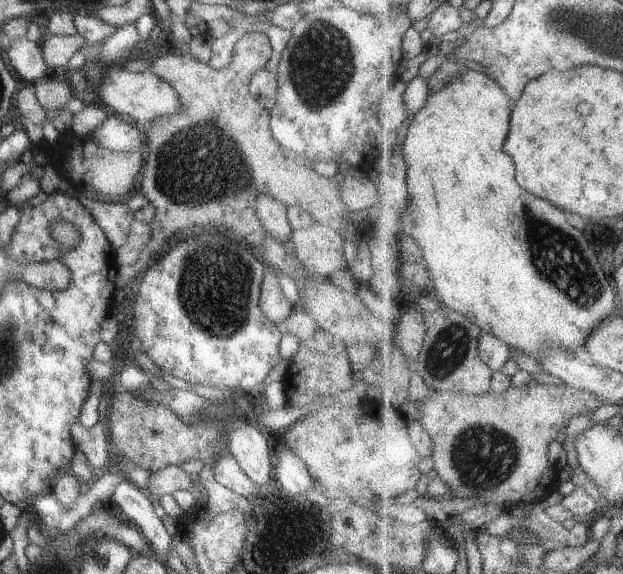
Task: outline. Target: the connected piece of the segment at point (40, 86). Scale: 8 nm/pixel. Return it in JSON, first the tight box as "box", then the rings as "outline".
{"box":[31,74,74,111],"outline":[[[50,74],[43,80],[35,81],[31,87],[36,102],[44,111],[58,110],[73,97],[72,93],[74,93],[65,83],[62,83],[57,74]]]}

